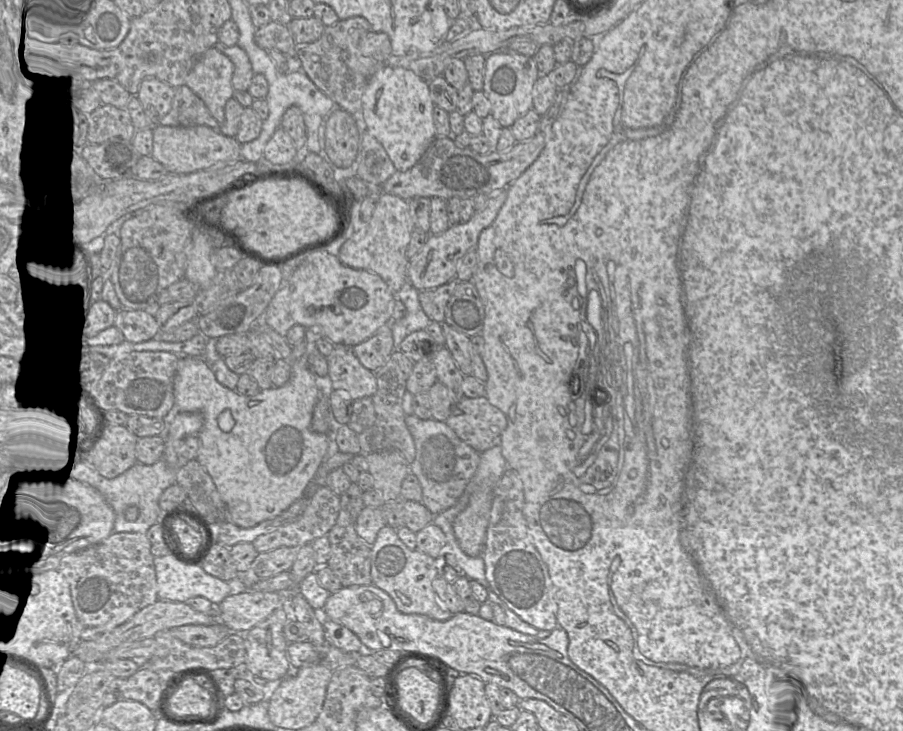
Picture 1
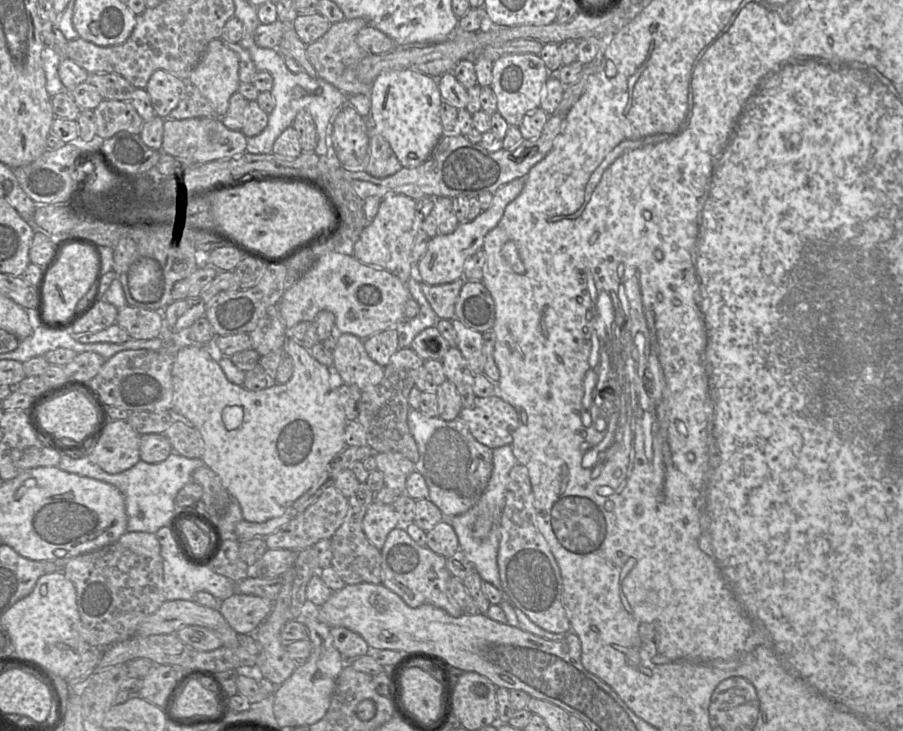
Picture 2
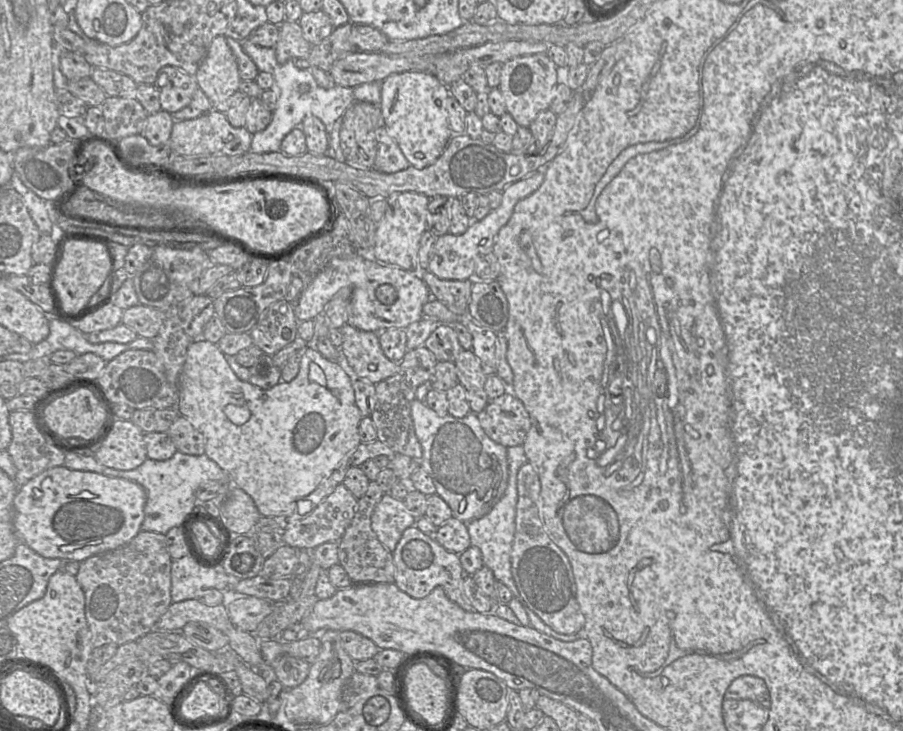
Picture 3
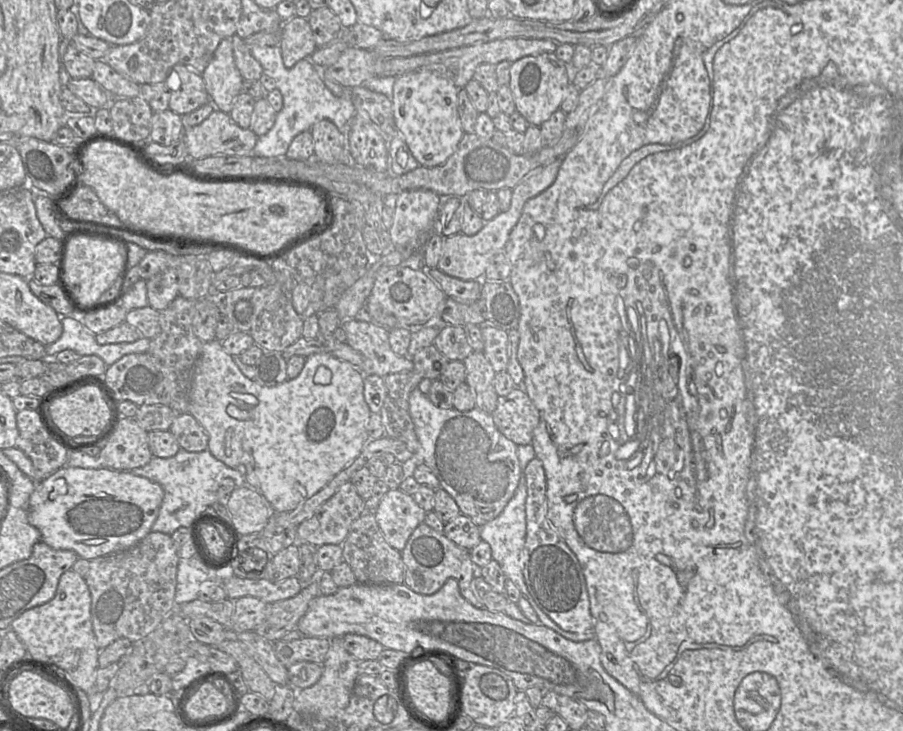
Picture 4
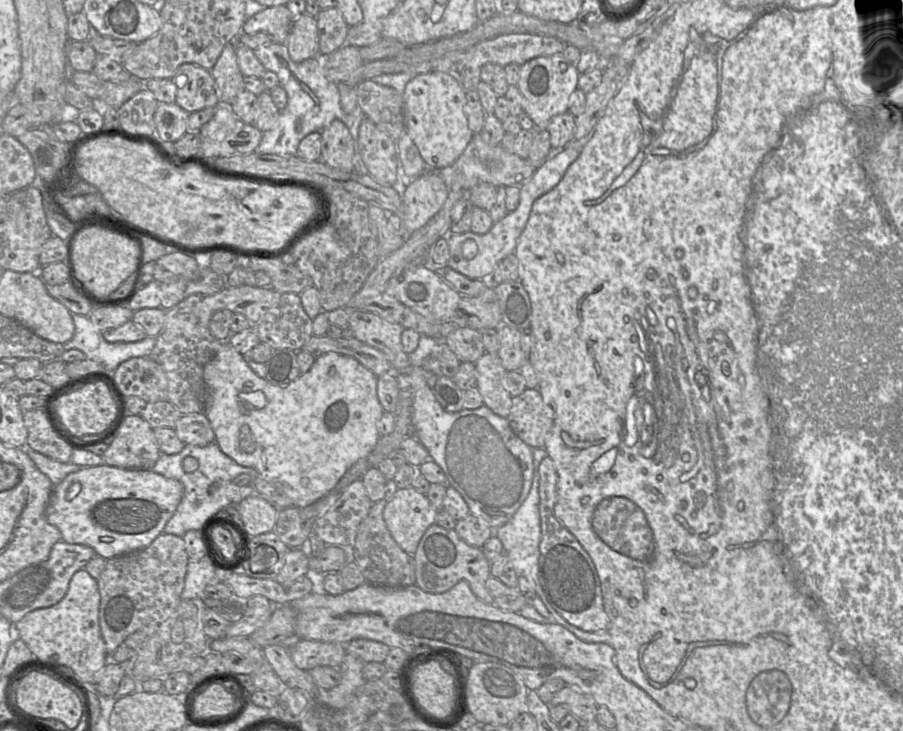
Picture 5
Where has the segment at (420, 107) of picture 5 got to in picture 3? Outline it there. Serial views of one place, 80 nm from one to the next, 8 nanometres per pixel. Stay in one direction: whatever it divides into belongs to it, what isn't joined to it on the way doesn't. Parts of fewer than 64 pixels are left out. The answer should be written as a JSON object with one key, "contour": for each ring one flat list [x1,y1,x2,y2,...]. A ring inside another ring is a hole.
{"contour":[[407,71,381,81,380,107,388,134,417,169,434,164,455,135,449,128,447,100,449,87,429,72]]}

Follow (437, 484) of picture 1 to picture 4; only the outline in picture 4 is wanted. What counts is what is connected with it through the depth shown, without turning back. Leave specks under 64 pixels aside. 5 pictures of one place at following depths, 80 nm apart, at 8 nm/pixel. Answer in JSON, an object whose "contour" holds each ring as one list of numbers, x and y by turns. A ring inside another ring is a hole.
{"contour":[[418,387,410,394,409,410,415,433,423,448,424,464,437,477,439,488,452,496,462,515,467,516,480,527,498,517,523,479,523,469,517,455,518,446,498,431,491,414,478,408,469,411,437,408,428,395,422,393]]}

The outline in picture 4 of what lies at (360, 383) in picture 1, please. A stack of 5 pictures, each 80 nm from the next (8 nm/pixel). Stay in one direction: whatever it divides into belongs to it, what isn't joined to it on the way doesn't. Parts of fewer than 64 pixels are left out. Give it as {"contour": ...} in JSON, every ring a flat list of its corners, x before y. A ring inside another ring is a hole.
{"contour":[[359,318,343,320,341,327,346,333,346,343,364,357,361,370,364,375,385,377,413,369,411,358,399,356,391,349,389,329]]}

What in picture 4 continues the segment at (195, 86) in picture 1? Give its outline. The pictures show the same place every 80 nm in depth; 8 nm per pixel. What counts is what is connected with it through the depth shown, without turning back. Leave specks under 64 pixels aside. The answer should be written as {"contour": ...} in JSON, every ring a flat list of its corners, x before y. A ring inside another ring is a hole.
{"contour":[[231,37,219,43,201,76,210,102,216,109,229,113,235,98,242,92,243,81,235,64]]}

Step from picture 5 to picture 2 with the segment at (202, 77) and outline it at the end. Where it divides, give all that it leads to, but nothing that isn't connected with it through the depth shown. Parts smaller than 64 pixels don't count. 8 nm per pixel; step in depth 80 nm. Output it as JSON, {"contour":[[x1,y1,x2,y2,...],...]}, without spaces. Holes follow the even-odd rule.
{"contour":[[155,71,145,87,150,96,155,116,166,119,178,105,187,84,187,80,181,79,168,71]]}

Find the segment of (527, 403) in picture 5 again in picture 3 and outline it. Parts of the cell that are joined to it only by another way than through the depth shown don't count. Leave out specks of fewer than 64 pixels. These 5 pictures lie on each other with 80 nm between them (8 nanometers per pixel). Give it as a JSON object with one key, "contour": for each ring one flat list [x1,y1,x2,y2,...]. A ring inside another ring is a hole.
{"contour":[[511,391,489,400,487,406,476,413,486,435,495,443,505,447,523,445,531,427,531,418,524,404]]}

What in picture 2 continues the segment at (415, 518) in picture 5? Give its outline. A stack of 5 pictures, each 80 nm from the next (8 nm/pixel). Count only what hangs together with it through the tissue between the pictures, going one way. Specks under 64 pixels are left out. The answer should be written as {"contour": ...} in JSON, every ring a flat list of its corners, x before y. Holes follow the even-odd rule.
{"contour":[[372,503,367,508,362,528,367,539,379,550,388,534,398,527,399,517,391,504]]}

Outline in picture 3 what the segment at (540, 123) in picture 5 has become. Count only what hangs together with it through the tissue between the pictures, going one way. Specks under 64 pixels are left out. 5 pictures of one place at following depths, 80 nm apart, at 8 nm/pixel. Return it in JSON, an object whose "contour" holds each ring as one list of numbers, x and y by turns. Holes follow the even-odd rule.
{"contour":[[546,53,516,57,503,63,498,89,503,95,506,112,520,127,529,127,540,112,549,110,558,83,566,83,568,70,568,66,557,67]]}

